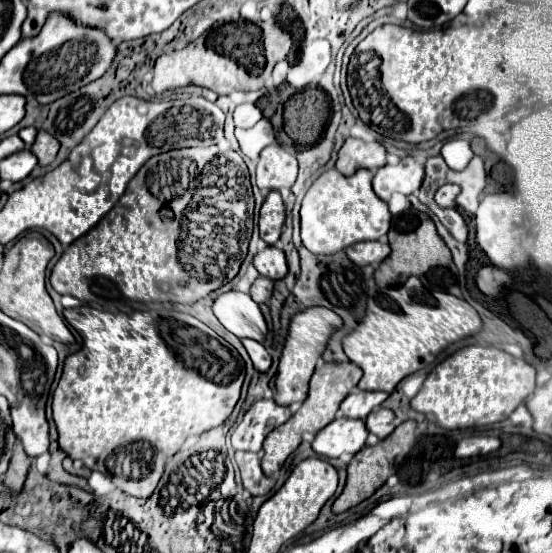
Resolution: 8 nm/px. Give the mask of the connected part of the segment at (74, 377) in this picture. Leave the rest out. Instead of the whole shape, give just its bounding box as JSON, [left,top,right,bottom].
[53,305,245,497]

